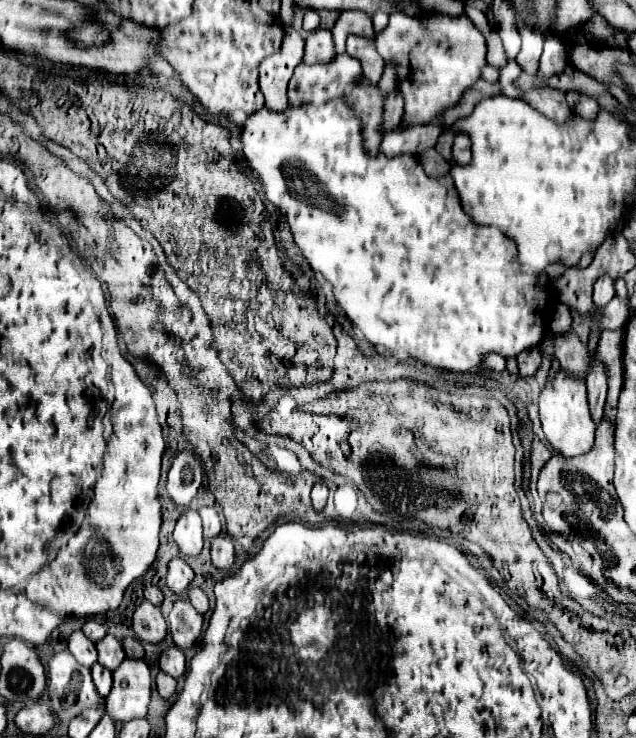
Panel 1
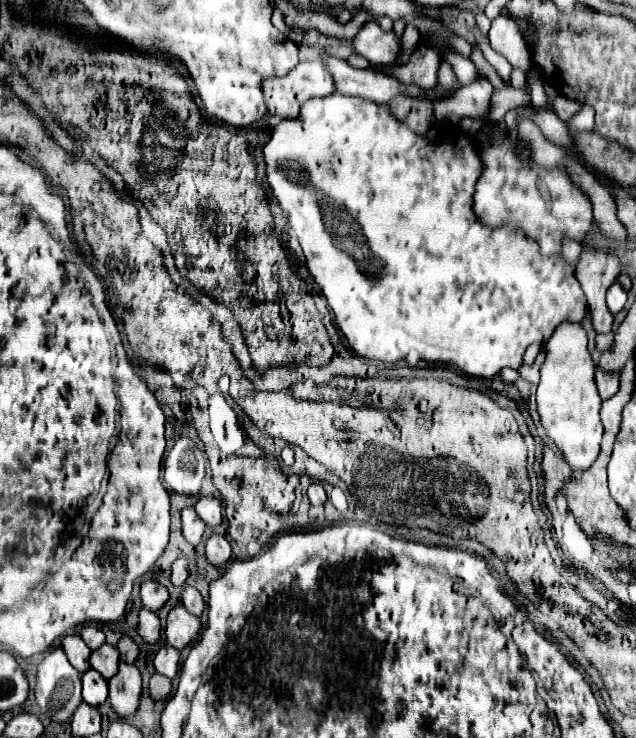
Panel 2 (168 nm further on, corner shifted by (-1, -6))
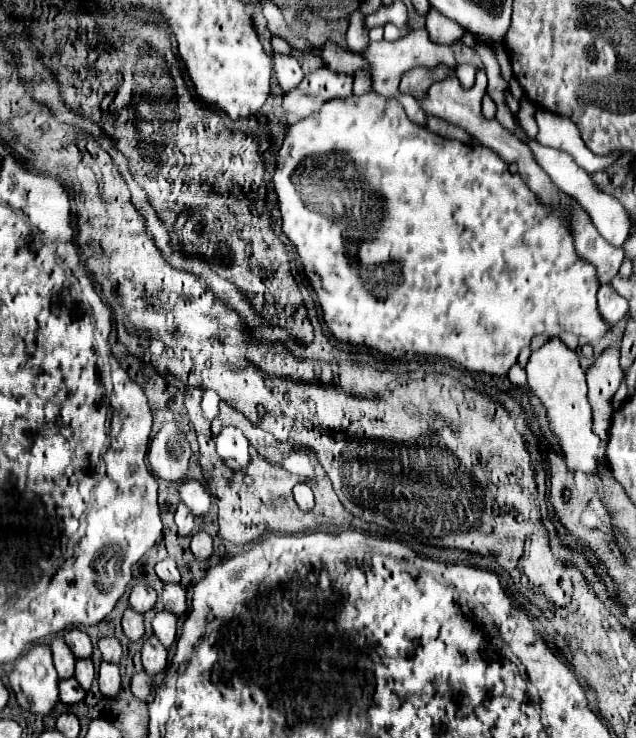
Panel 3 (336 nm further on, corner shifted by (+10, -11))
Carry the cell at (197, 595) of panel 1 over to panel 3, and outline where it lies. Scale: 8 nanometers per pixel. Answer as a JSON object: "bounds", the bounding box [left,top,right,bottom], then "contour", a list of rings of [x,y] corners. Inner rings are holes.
{"bounds":[161,585,187,617],"contour":[[[167,585],[161,599],[163,599],[165,609],[169,609],[177,617],[181,617],[187,611],[187,597],[181,585]]]}

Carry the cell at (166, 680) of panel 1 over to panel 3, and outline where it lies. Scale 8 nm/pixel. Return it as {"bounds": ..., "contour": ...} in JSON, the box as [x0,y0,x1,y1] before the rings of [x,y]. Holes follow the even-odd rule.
{"bounds":[131,673,153,699],"contour":[[[137,673],[133,675],[131,679],[131,693],[137,697],[137,699],[147,699],[151,695],[151,683],[153,679],[145,673]]]}

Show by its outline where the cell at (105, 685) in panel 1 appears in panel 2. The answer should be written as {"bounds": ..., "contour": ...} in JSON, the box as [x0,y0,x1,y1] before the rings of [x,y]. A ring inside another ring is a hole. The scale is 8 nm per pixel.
{"bounds":[82,670,108,706],"contour":[[[86,670],[82,674],[82,700],[90,706],[100,706],[108,698],[108,686],[106,680],[96,674],[96,670]]]}

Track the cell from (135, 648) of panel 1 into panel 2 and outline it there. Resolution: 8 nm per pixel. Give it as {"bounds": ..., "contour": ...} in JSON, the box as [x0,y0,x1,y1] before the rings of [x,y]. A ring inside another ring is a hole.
{"bounds":[118,638,138,660],"contour":[[[122,638],[122,640],[118,642],[118,650],[120,650],[120,656],[126,656],[128,660],[138,656],[138,646],[132,644],[130,638]]]}

